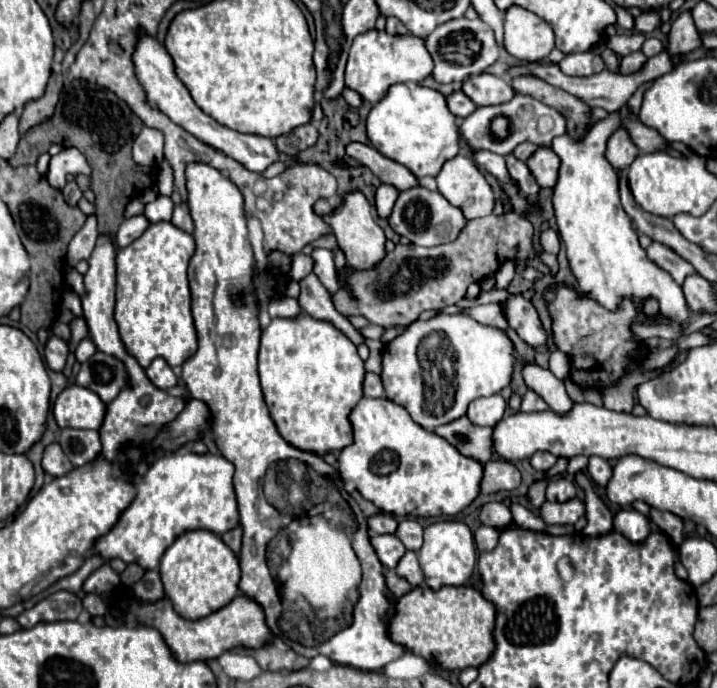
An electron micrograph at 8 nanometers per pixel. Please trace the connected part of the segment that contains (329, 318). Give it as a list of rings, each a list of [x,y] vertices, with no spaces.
[[[308,274],[302,282],[302,294],[298,298],[302,310],[316,318],[316,320],[324,320],[324,322],[330,322],[332,326],[336,326],[344,336],[348,336],[356,346],[364,342],[362,334],[334,308],[334,302],[332,302],[332,296],[328,294],[328,290],[322,286],[322,282],[316,278],[316,274]]]

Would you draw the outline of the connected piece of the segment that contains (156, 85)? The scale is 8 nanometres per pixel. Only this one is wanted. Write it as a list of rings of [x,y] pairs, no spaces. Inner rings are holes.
[[[142,34],[140,40],[138,40],[138,46],[136,46],[136,52],[134,52],[132,60],[134,60],[134,66],[136,66],[136,76],[138,76],[140,84],[144,86],[144,90],[148,94],[148,102],[152,106],[156,106],[158,110],[162,110],[172,122],[182,126],[186,132],[190,132],[192,136],[196,136],[204,144],[214,146],[216,150],[220,150],[226,156],[234,158],[236,162],[240,162],[250,172],[264,172],[272,162],[276,162],[280,158],[280,154],[276,150],[276,144],[270,138],[254,136],[254,134],[240,134],[236,130],[230,130],[230,128],[218,124],[208,114],[204,114],[196,106],[196,102],[192,100],[188,88],[176,76],[174,62],[172,62],[170,54],[166,52],[166,48],[162,44],[158,44],[158,40]]]

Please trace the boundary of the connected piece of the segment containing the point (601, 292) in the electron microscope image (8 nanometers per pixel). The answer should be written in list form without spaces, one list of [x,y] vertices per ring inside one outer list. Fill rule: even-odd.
[[[628,106],[598,122],[586,136],[574,138],[564,134],[552,142],[552,150],[562,160],[552,202],[558,230],[566,246],[568,264],[578,282],[580,294],[598,302],[606,310],[618,310],[622,300],[630,298],[638,308],[638,320],[642,324],[656,326],[670,322],[678,324],[680,330],[686,330],[690,324],[690,308],[684,292],[666,270],[646,256],[646,250],[640,246],[638,232],[620,206],[618,174],[604,158],[606,140],[616,128],[620,128],[622,118],[634,118]],[[648,298],[656,298],[660,304],[660,312],[656,316],[646,316],[642,312],[642,304]]]

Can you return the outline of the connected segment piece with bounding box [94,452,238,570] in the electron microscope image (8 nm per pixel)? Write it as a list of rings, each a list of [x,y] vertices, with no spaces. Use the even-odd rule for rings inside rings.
[[[194,452],[160,456],[158,460],[154,460],[150,464],[150,468],[144,476],[134,476],[132,482],[138,488],[136,498],[122,512],[116,526],[106,536],[96,540],[94,550],[100,556],[104,556],[106,560],[120,558],[126,564],[136,562],[144,570],[156,570],[162,554],[180,534],[190,532],[190,530],[208,530],[208,532],[214,532],[216,536],[222,536],[224,532],[238,526],[238,504],[236,504],[236,494],[234,494],[234,486],[232,486],[232,476],[234,476],[234,464],[228,462],[224,456],[194,454]]]

